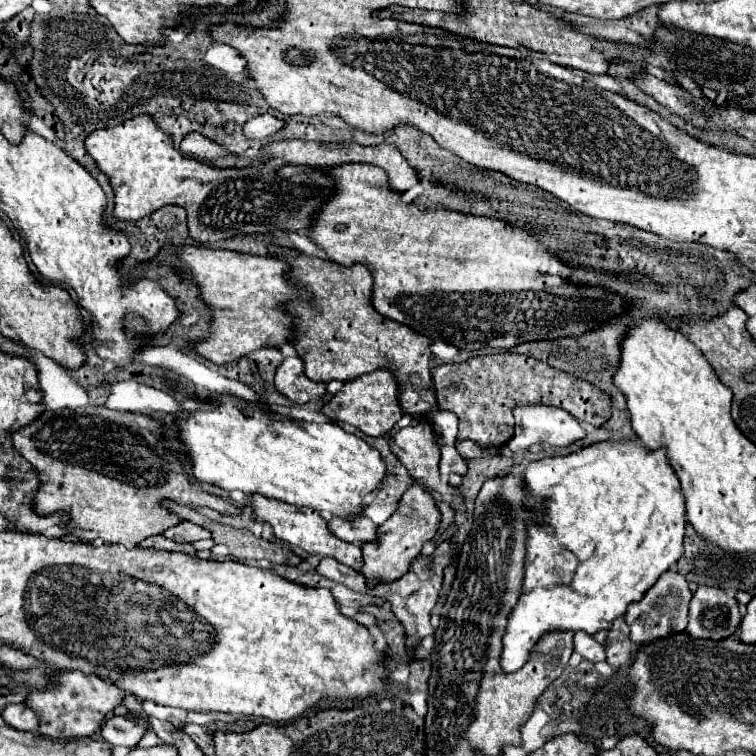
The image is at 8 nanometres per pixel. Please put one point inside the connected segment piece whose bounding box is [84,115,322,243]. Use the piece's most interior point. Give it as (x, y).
(146, 172)

